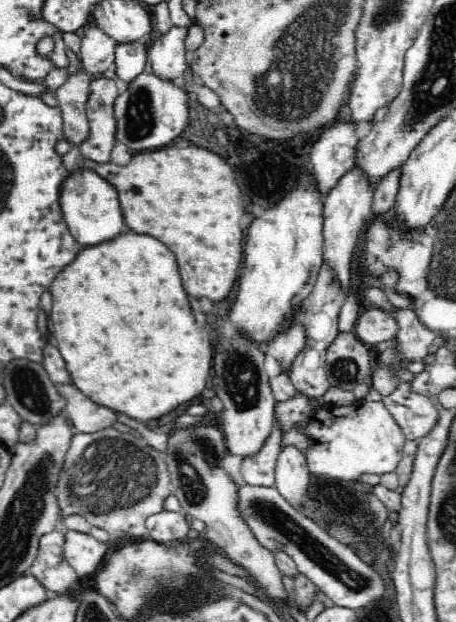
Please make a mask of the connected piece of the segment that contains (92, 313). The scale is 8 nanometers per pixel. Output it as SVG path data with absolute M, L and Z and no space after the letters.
M128 231L83 247L54 278L49 291L60 353L76 387L92 401L146 421L172 411L206 389L214 347L206 327L196 323L190 301L186 301L176 255L156 237Z

